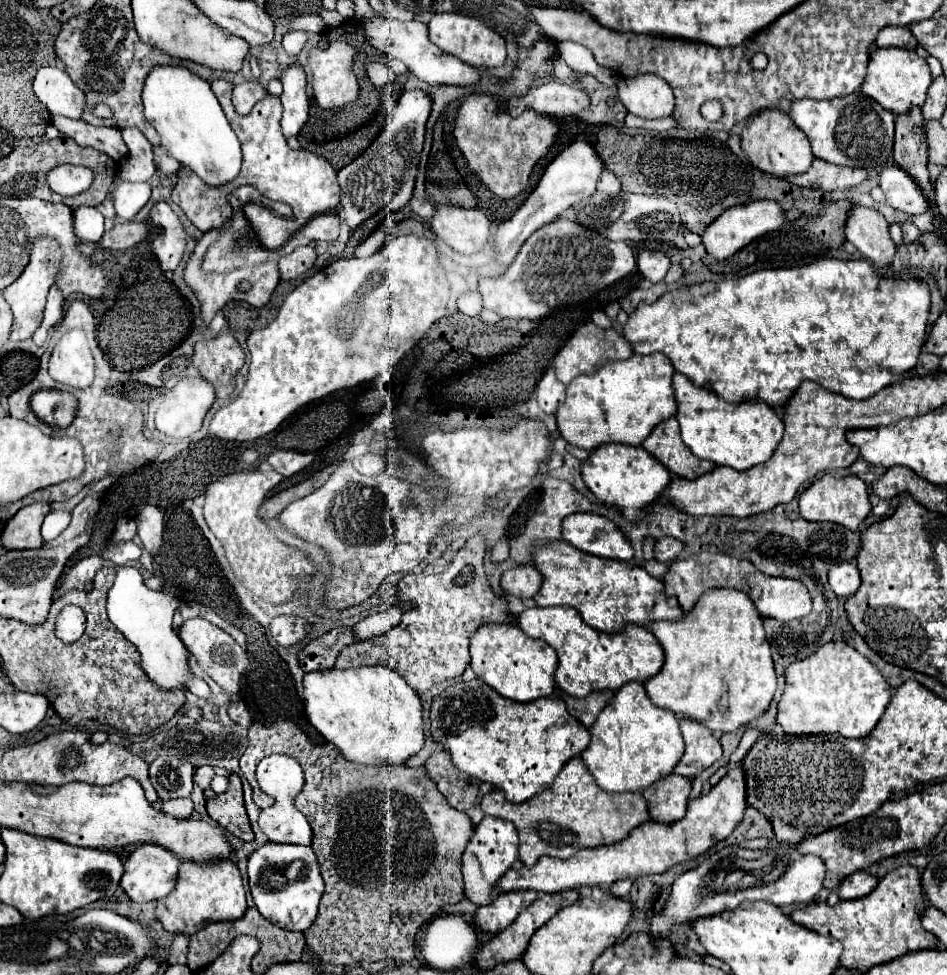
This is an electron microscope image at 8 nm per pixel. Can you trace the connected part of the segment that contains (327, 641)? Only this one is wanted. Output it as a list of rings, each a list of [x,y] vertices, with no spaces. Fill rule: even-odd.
[[[336,626],[330,632],[322,634],[320,638],[310,640],[306,648],[298,654],[302,670],[314,672],[314,670],[334,668],[334,660],[338,652],[356,640],[358,638],[350,626]]]

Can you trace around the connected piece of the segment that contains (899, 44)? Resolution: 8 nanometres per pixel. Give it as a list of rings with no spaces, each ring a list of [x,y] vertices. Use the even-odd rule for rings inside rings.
[[[888,26],[888,28],[882,28],[882,30],[878,32],[876,46],[878,46],[878,48],[896,46],[896,48],[914,50],[914,48],[916,48],[916,40],[914,40],[912,32],[910,32],[906,26]]]

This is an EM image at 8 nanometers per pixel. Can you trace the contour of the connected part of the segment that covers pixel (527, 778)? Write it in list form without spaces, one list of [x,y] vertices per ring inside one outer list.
[[[474,678],[470,682],[454,680],[450,688],[446,688],[432,702],[432,736],[450,752],[452,762],[466,774],[478,778],[480,782],[488,782],[500,788],[510,802],[526,802],[534,794],[546,790],[560,774],[564,764],[578,756],[590,742],[588,730],[568,714],[564,700],[560,698],[538,698],[532,702],[510,702],[494,692],[490,686],[482,684],[482,680]]]

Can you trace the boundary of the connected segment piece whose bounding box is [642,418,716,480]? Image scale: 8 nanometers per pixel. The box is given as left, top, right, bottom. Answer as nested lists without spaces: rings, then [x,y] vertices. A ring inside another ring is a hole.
[[[676,418],[660,422],[658,428],[654,428],[654,432],[644,440],[642,448],[648,450],[656,460],[660,460],[670,470],[670,474],[678,478],[694,480],[716,468],[714,462],[696,458],[686,448],[686,444],[682,444]]]

